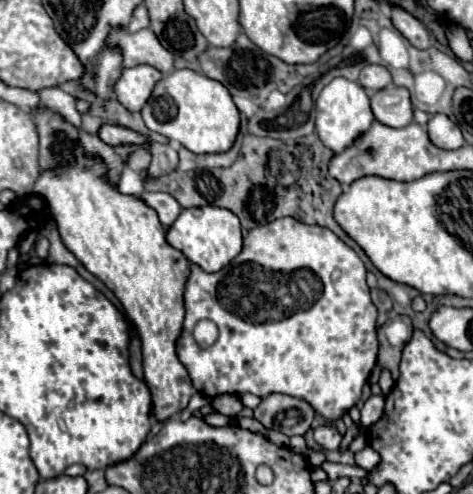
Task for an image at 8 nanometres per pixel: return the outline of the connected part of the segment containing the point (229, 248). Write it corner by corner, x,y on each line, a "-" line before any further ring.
187,208
181,210
179,218
167,228
167,242
205,272
217,272
241,252
241,226
237,216
227,208

